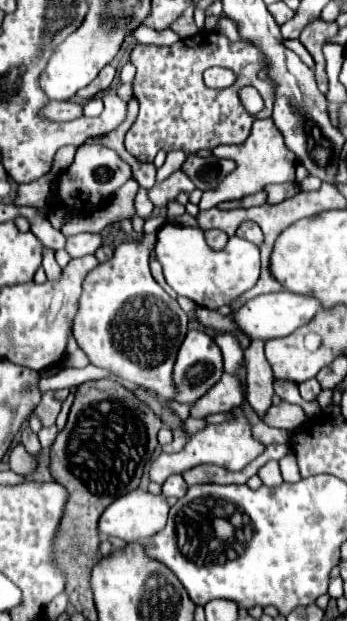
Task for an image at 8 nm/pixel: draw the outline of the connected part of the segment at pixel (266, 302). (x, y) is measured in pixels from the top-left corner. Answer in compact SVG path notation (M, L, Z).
M280 291L280 293L270 293L270 295L258 295L256 299L250 299L242 307L234 309L230 315L236 321L238 331L242 331L246 337L268 341L276 337L286 337L292 331L296 331L296 327L306 325L316 315L318 309L320 309L320 301L314 297Z

